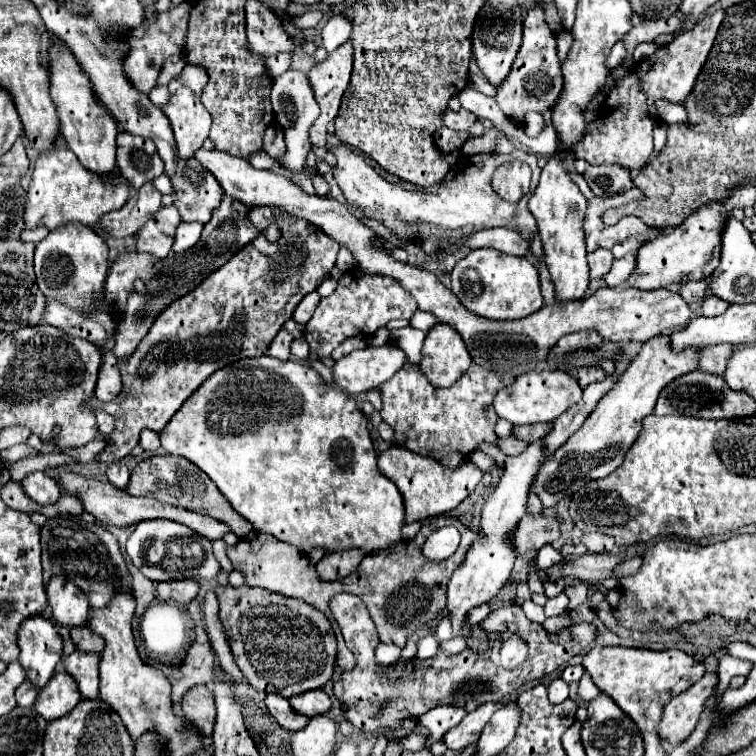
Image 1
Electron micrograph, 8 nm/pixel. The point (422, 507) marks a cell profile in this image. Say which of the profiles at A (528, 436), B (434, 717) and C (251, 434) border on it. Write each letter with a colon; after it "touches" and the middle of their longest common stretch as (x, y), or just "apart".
A: apart
B: apart
C: touches (395, 486)

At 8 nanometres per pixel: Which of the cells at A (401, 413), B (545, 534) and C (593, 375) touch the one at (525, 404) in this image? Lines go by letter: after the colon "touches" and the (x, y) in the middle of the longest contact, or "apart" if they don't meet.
A: touches (493, 399)
B: apart
C: touches (577, 381)

